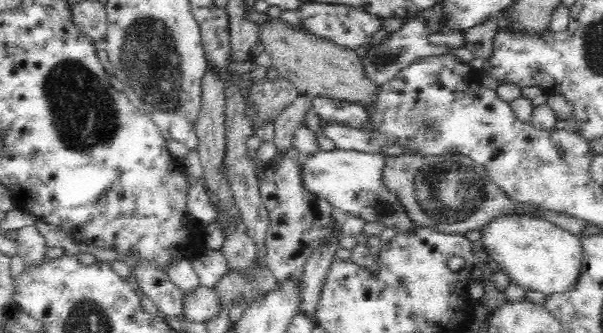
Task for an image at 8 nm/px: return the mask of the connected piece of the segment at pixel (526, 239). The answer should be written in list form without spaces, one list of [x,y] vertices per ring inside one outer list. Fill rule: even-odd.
[[[502,215],[491,220],[480,232],[483,254],[496,261],[502,272],[510,277],[510,281],[519,284],[526,289],[526,292],[540,292],[545,296],[550,296],[567,295],[576,290],[585,265],[583,241],[580,240],[580,234],[568,232],[532,215]]]

